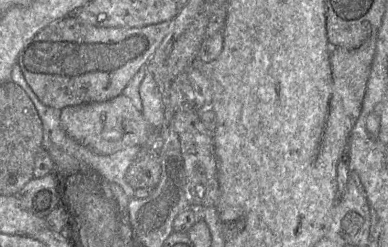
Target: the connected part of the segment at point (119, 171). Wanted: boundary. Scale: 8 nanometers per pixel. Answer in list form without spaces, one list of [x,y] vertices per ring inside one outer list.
[[[74,142],[64,152],[87,164],[98,171],[101,181],[108,181],[121,186],[125,194],[131,199],[135,190],[126,182],[126,171],[138,154],[141,146],[132,146],[119,150],[110,155],[96,154],[88,148]]]

